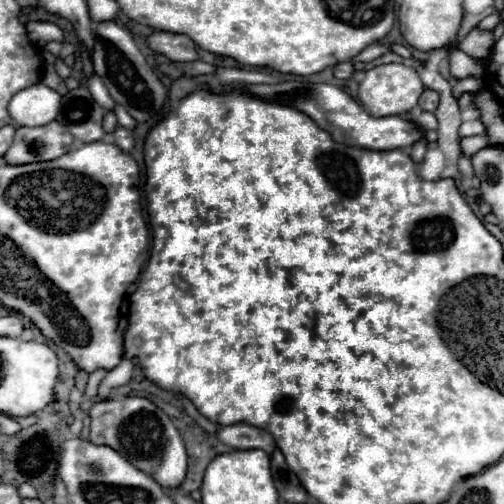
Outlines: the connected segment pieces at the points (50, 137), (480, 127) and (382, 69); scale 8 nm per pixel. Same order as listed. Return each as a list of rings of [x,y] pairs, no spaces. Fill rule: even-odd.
[[[49,122],[37,128],[17,128],[15,142],[3,156],[9,164],[29,164],[29,162],[43,162],[55,160],[63,156],[73,144],[73,136],[67,132],[65,126],[57,122]]]
[[[463,122],[461,128],[459,128],[459,134],[465,138],[465,136],[483,136],[487,138],[487,128],[483,122]]]
[[[383,64],[365,72],[363,82],[359,84],[359,100],[371,116],[393,116],[415,108],[423,90],[425,88],[421,84],[421,78],[413,68],[407,68],[403,64]]]

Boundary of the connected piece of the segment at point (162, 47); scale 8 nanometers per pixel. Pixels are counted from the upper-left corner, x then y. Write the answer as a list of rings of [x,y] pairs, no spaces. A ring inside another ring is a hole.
[[[153,32],[145,38],[145,42],[153,52],[163,54],[169,60],[175,60],[175,62],[193,62],[193,60],[197,60],[195,44],[183,34]]]

